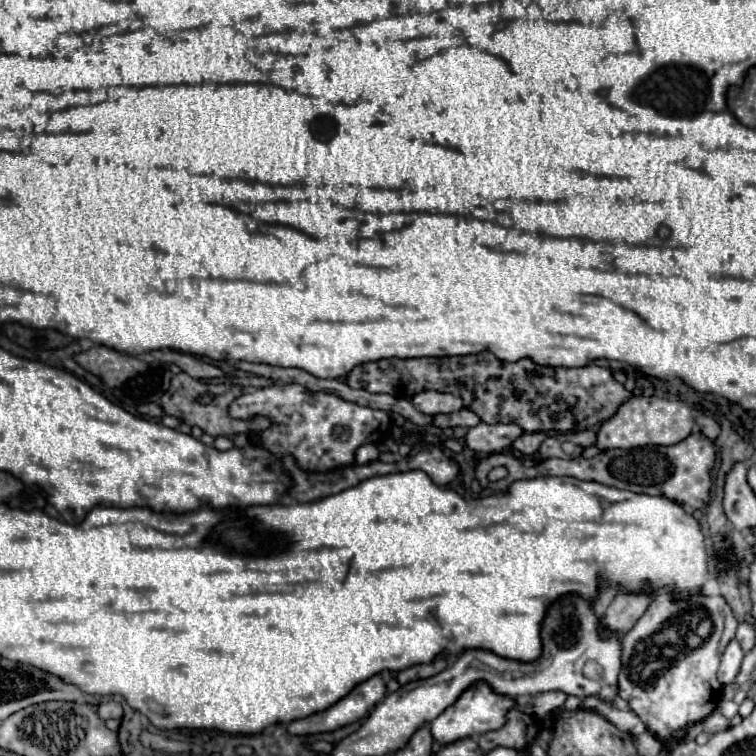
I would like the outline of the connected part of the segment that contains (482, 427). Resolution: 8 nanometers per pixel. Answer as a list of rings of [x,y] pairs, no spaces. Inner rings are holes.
[[[479,423],[475,427],[469,429],[465,443],[469,449],[477,451],[477,453],[501,453],[505,451],[513,439],[517,439],[523,433],[521,427],[517,427],[517,423],[497,423],[497,425],[489,425],[489,423]]]

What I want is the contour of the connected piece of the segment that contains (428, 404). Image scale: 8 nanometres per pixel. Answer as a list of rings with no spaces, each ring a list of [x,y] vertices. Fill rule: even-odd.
[[[423,391],[413,397],[413,405],[427,415],[439,415],[439,413],[453,413],[463,409],[461,397],[437,393],[437,391]]]

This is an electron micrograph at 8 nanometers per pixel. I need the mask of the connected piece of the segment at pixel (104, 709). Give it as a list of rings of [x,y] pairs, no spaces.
[[[109,701],[109,703],[101,703],[99,705],[99,717],[101,719],[121,719],[123,717],[123,707],[117,701]]]

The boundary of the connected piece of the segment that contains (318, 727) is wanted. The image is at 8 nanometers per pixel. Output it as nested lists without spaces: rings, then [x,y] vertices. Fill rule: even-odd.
[[[375,675],[363,683],[359,683],[347,697],[343,697],[333,707],[315,713],[305,719],[291,721],[287,725],[287,731],[291,735],[315,735],[325,731],[335,731],[339,727],[345,727],[353,721],[359,721],[365,717],[377,703],[387,695],[385,683],[381,675]]]

